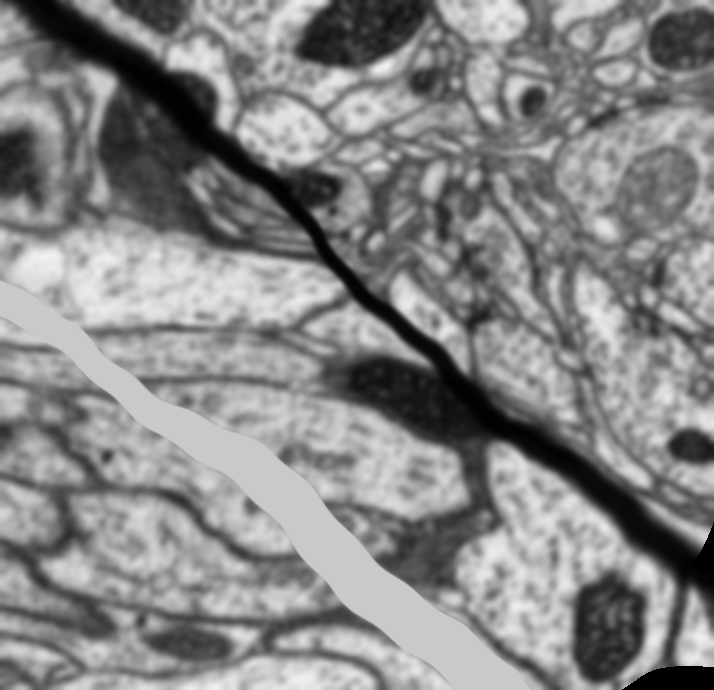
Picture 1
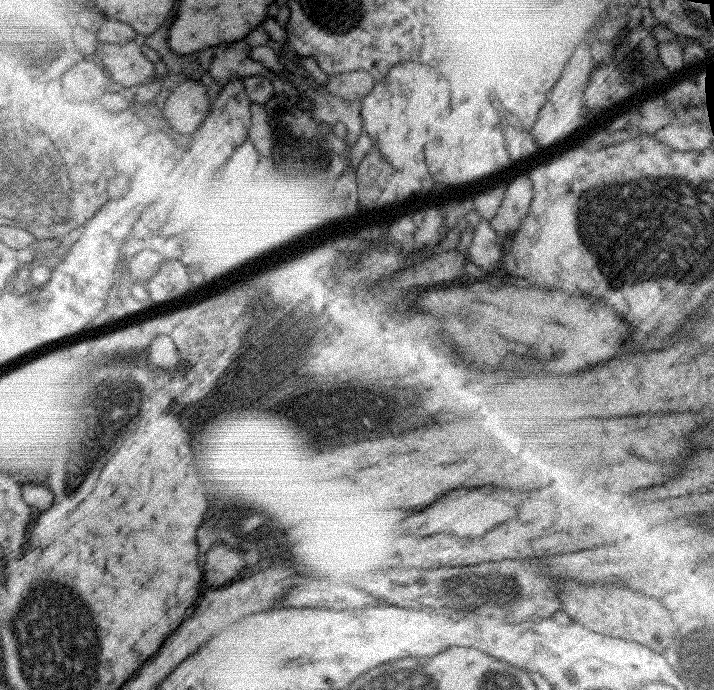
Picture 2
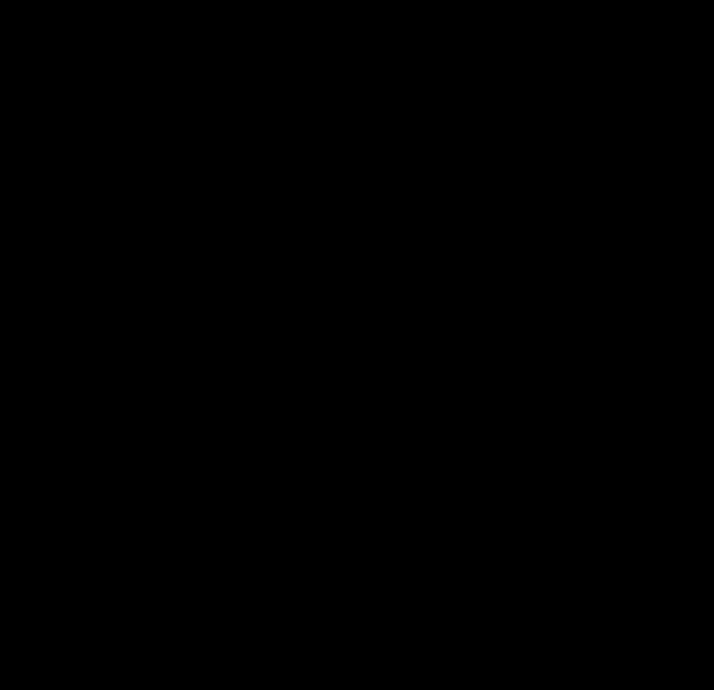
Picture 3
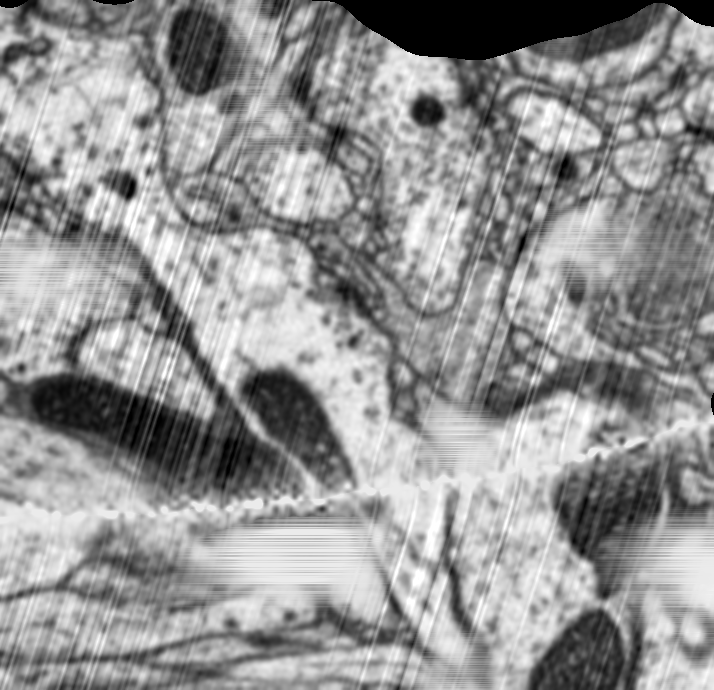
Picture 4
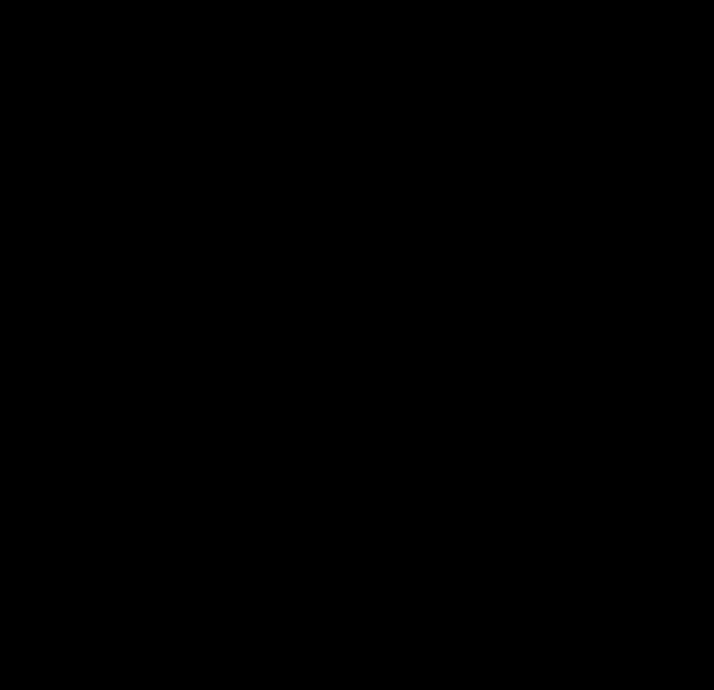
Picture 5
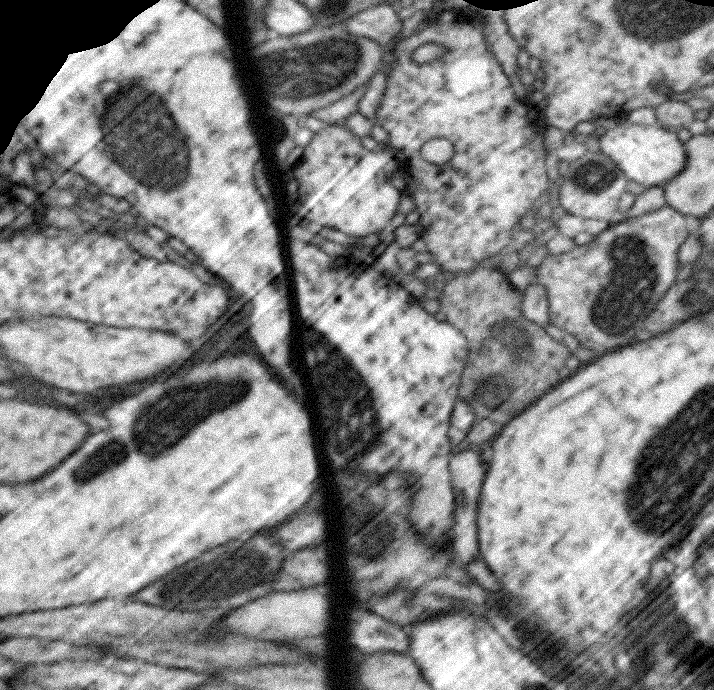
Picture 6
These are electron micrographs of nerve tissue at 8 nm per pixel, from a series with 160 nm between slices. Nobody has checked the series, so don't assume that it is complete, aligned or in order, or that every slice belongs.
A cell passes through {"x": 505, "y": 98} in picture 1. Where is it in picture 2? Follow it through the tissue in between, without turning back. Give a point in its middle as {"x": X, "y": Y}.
{"x": 188, "y": 105}

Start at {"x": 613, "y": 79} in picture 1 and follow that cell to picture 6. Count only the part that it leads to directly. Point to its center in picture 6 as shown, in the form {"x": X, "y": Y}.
{"x": 697, "y": 191}

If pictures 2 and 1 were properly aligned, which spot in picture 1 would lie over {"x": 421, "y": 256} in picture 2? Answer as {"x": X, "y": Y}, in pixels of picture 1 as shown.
{"x": 274, "y": 227}

